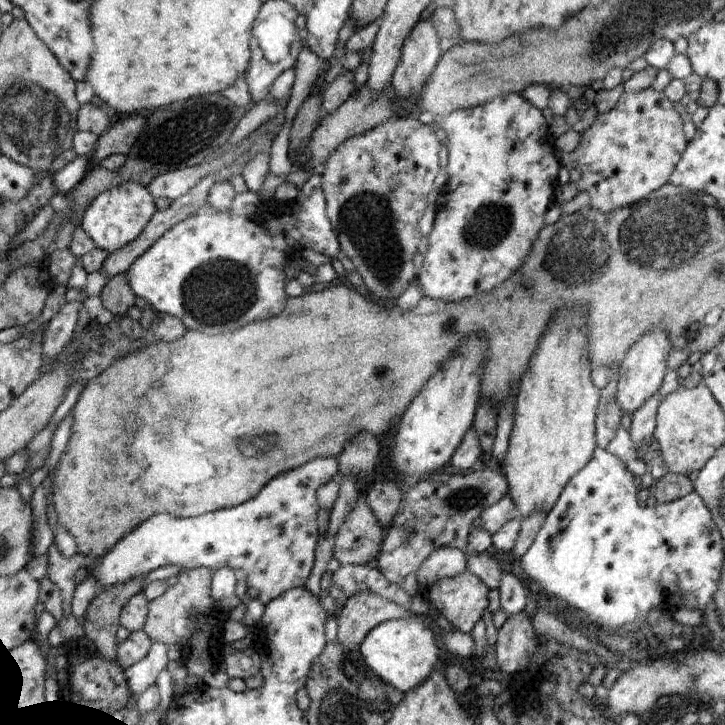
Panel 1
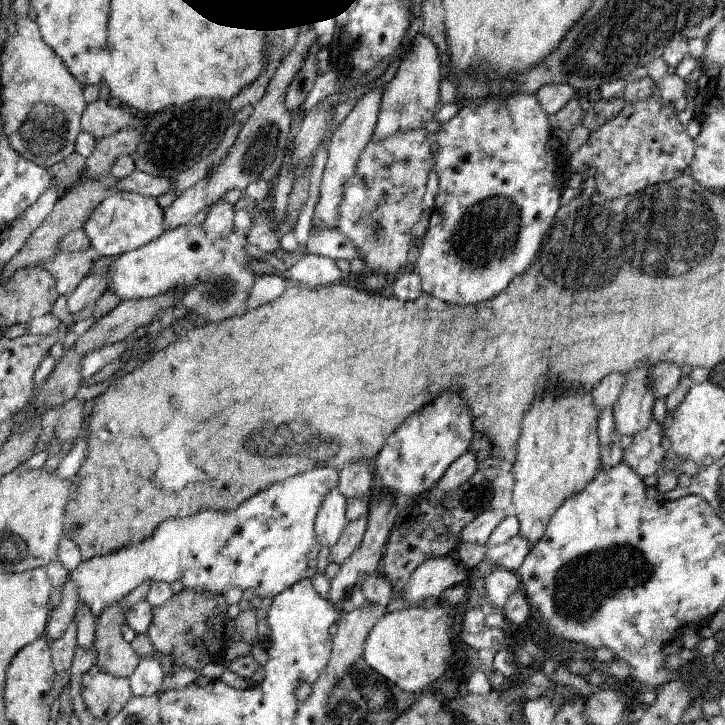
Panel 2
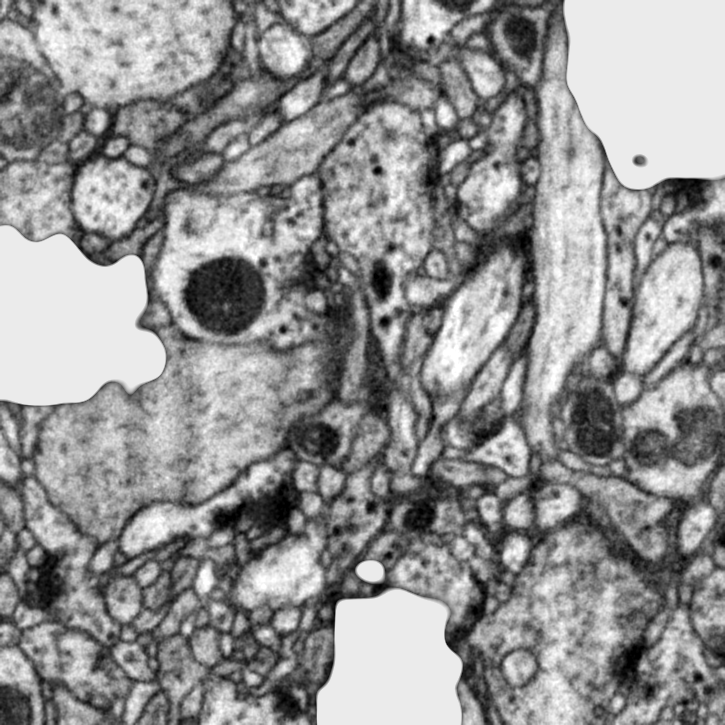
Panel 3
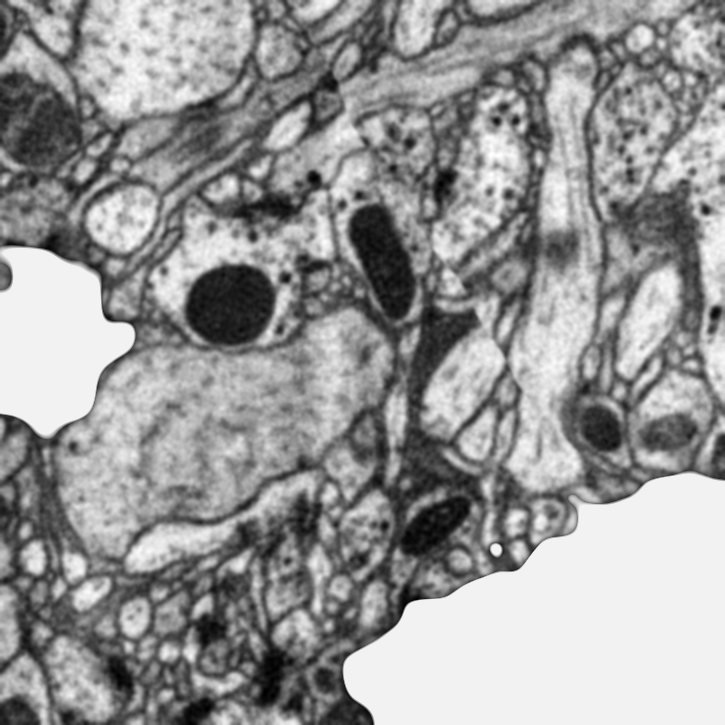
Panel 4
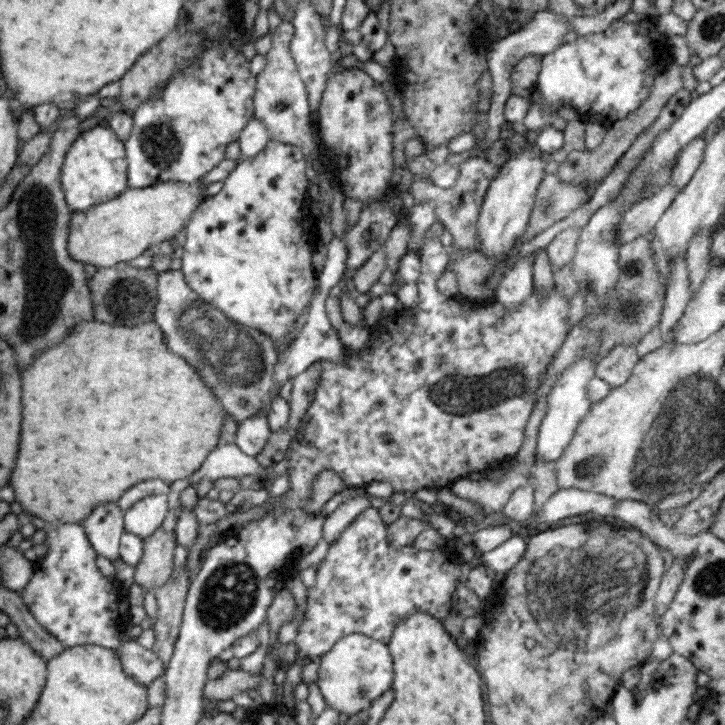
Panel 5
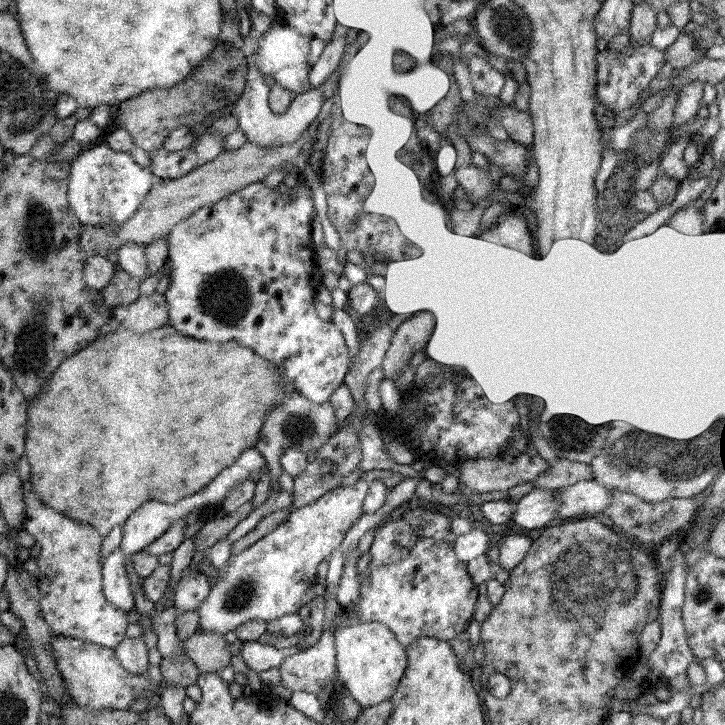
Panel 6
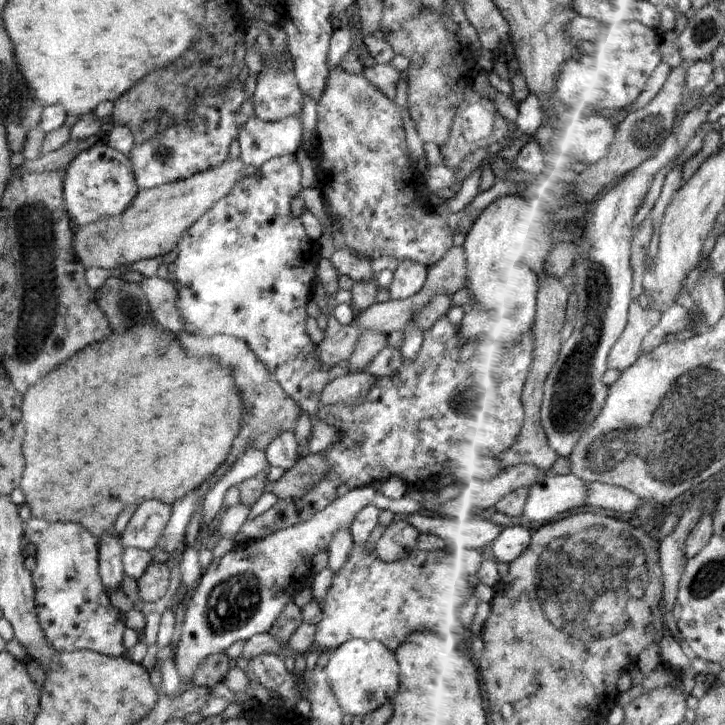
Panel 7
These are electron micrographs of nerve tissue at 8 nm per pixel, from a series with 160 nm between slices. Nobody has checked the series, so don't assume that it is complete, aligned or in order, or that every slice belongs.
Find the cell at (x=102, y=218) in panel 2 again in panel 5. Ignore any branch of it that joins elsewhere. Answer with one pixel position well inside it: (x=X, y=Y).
(x=96, y=170)

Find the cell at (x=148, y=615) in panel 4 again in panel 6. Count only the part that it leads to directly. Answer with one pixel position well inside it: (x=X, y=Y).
(x=118, y=591)

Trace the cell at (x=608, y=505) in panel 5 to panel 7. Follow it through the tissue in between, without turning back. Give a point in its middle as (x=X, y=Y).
(x=553, y=495)

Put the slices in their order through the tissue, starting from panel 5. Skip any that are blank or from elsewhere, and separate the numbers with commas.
5, 7, 6, 3, 4, 1, 2

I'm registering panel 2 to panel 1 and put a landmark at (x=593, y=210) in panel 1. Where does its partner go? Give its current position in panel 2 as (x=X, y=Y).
(x=593, y=210)

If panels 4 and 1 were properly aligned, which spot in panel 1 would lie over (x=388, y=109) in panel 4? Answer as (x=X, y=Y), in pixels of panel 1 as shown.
(x=396, y=120)

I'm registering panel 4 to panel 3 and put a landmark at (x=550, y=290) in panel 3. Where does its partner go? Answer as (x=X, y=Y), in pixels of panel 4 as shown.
(x=542, y=279)

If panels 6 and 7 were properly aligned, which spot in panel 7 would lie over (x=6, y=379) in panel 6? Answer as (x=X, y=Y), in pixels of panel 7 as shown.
(x=4, y=386)

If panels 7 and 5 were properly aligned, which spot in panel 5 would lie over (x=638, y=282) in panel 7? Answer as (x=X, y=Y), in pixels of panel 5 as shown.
(x=636, y=289)

